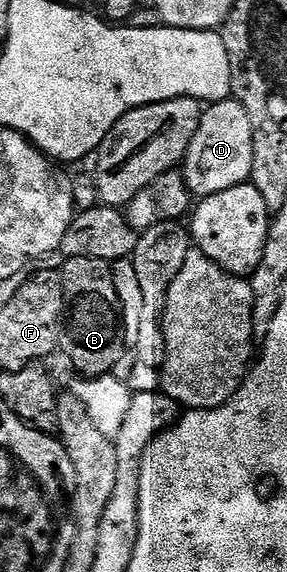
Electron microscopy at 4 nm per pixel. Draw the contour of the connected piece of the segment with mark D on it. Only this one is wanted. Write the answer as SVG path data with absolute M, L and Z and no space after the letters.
M234 100L210 103L203 111L203 119L200 120L197 132L191 141L191 147L187 150L187 154L181 163L183 178L192 195L205 199L211 194L225 192L225 188L242 186L250 179L252 168L253 124L249 120L249 112L240 102Z

